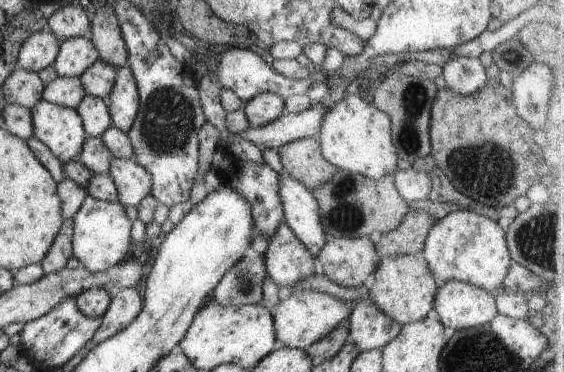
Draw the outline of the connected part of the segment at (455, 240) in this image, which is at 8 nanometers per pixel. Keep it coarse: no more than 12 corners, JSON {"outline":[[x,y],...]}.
{"outline":[[461,208],[422,254],[440,282],[502,288],[513,262],[497,220]]}

